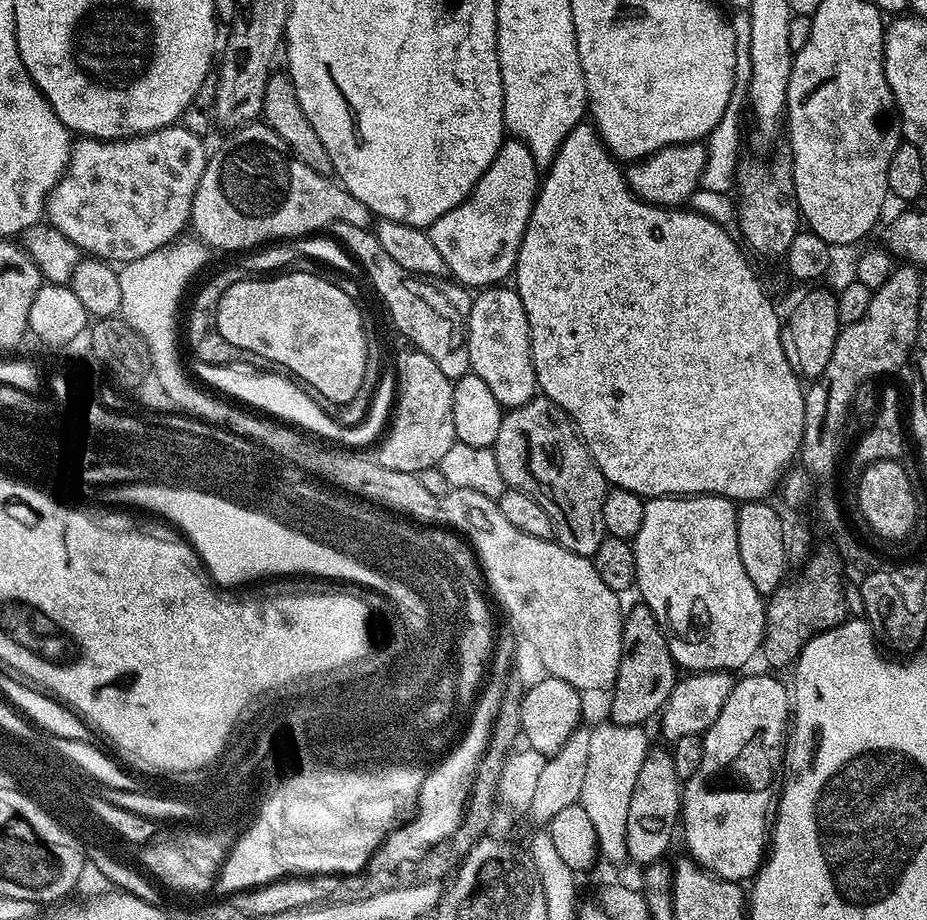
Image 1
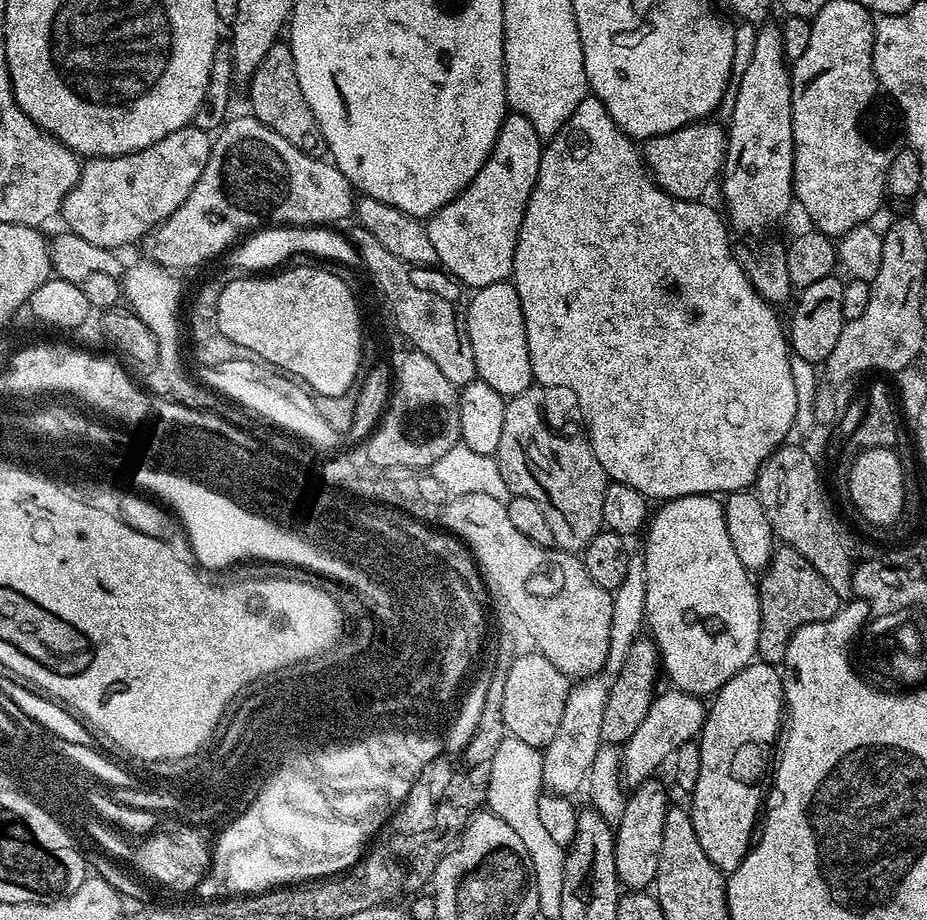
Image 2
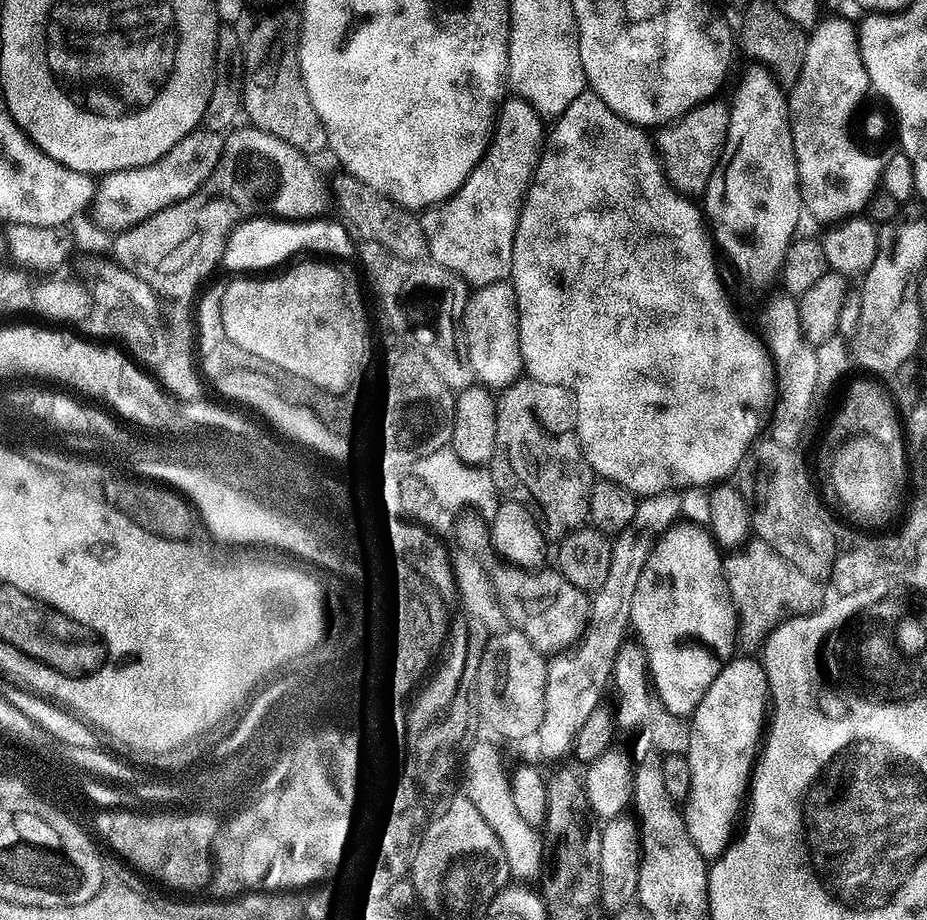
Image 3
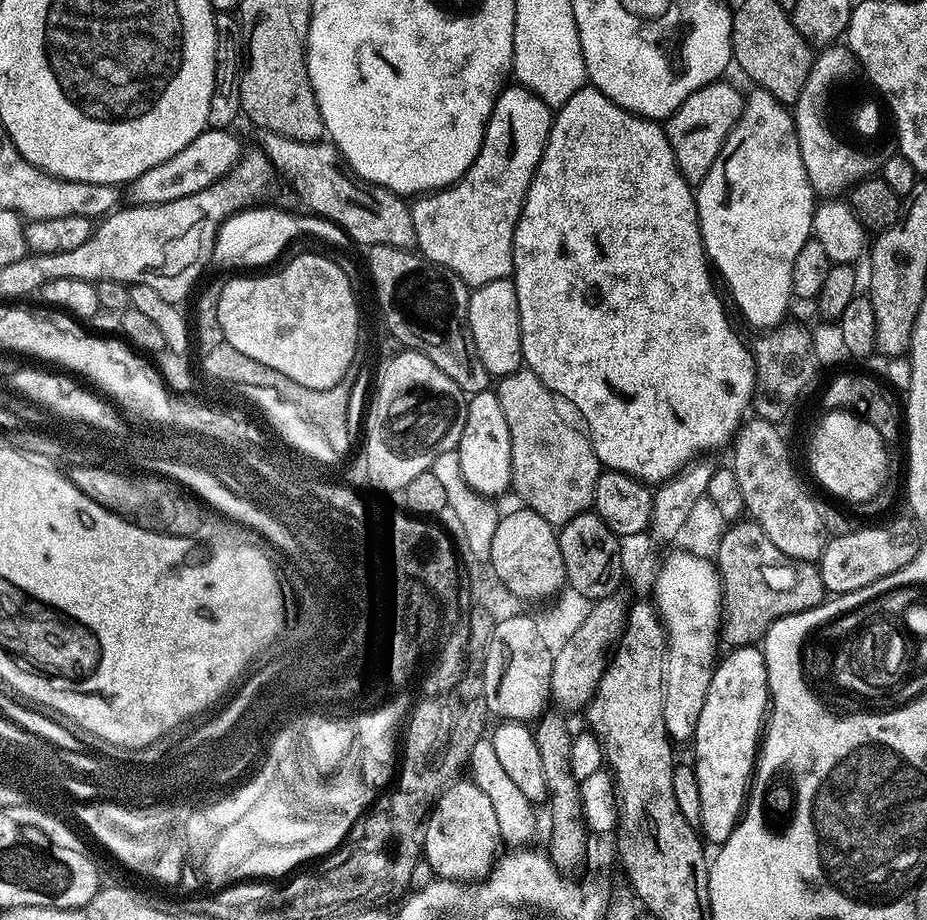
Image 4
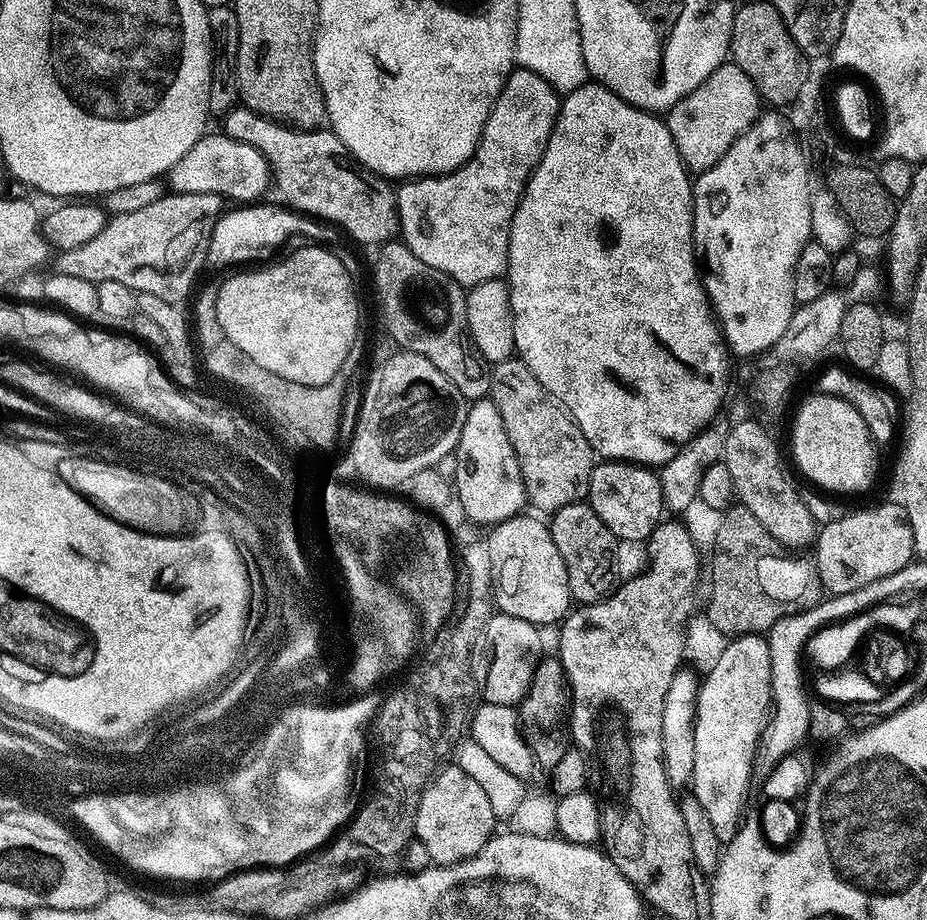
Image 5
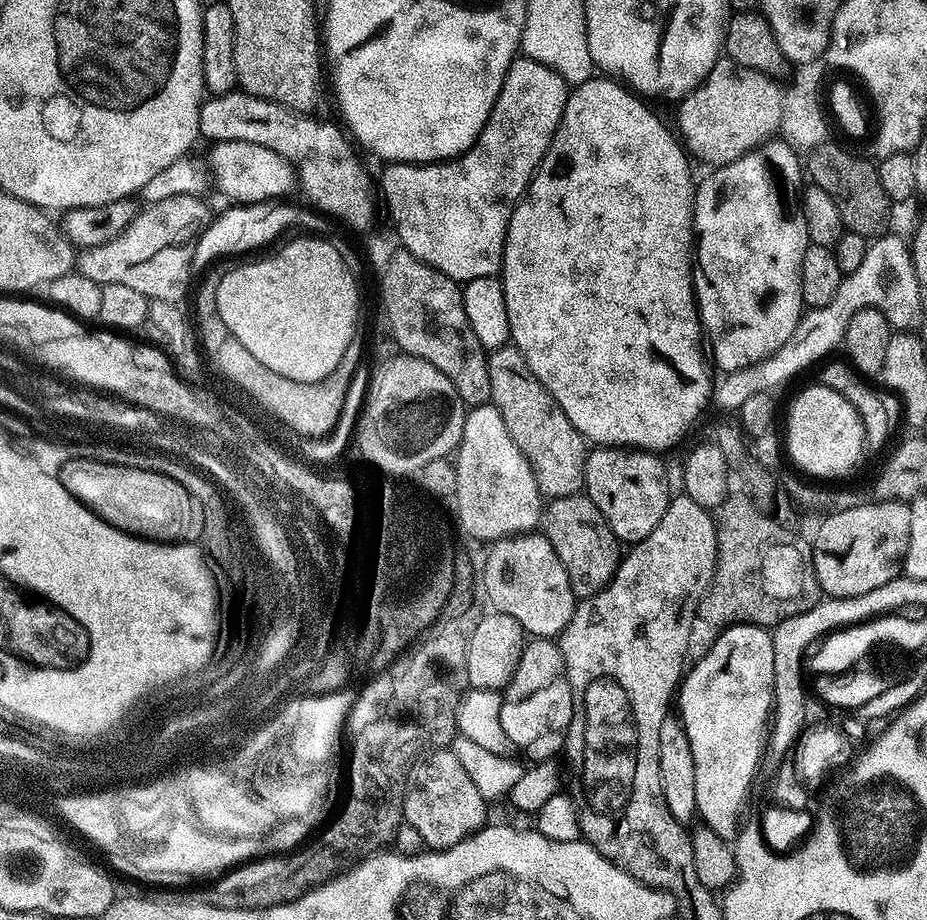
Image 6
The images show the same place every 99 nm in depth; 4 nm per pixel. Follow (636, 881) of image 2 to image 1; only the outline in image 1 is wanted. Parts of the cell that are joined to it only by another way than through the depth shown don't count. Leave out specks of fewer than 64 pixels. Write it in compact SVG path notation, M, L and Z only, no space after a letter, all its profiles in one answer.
M649 747L637 785L630 799L629 818L626 823L626 850L632 864L647 866L665 859L672 835L677 835L682 820L682 781L674 770L674 758L667 747Z

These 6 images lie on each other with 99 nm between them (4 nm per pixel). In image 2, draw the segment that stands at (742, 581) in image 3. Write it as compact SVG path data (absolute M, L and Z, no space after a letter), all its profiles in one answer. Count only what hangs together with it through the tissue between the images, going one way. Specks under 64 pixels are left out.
M781 547L768 563L766 571L759 577L758 591L760 594L760 633L758 634L758 646L756 647L757 657L763 663L773 666L783 665L784 655L788 649L790 638L802 626L813 624L814 622L826 622L834 618L834 614L842 606L842 601L834 590L830 590L830 583L826 578L812 568L812 564L802 554L798 553L792 547Z

